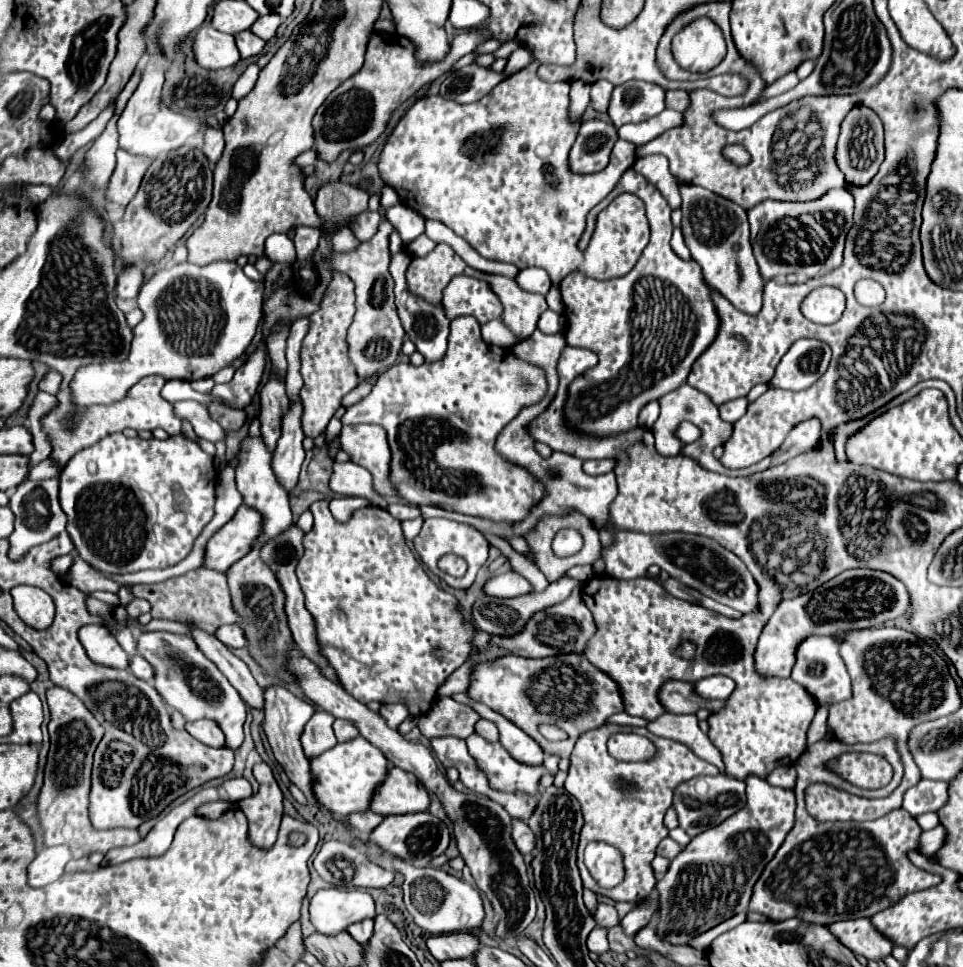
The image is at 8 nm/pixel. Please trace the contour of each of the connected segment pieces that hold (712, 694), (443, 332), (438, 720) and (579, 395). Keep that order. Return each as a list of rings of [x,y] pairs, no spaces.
[[[713,675],[713,677],[701,679],[699,683],[695,683],[695,689],[697,689],[699,697],[703,697],[707,701],[715,701],[715,699],[725,701],[731,695],[731,691],[735,689],[735,681],[731,681],[725,675]]]
[[[399,251],[391,259],[391,275],[395,279],[395,305],[397,305],[397,311],[399,311],[399,317],[401,317],[401,323],[403,323],[407,337],[417,345],[417,351],[425,357],[425,361],[433,363],[433,361],[439,361],[447,351],[447,337],[449,337],[449,323],[451,321],[445,315],[443,307],[431,305],[423,297],[413,295],[409,291],[407,279],[405,279],[405,271],[407,271],[409,263],[411,263],[411,257],[407,257],[405,251]]]
[[[451,697],[435,699],[435,705],[419,717],[419,729],[425,737],[454,736],[466,739],[475,731],[475,724],[481,717],[469,707]]]
[[[633,169],[623,173],[619,185],[587,215],[587,229],[578,241],[578,248],[585,250],[597,215],[621,193],[641,197],[651,223],[651,239],[643,249],[643,257],[635,263],[635,269],[607,281],[573,271],[561,281],[567,345],[585,347],[599,355],[597,367],[569,385],[565,417],[571,427],[601,437],[635,429],[641,407],[685,383],[695,359],[719,333],[719,315],[711,301],[709,285],[695,261],[683,261],[673,253],[669,245],[673,233],[671,209],[643,175]]]

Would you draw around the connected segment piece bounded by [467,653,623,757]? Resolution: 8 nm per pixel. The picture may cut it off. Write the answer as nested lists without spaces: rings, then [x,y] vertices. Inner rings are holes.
[[[575,653],[545,657],[543,665],[539,665],[539,659],[523,659],[519,655],[503,655],[479,663],[475,665],[475,673],[471,673],[471,689],[467,689],[467,695],[511,719],[519,729],[533,737],[545,753],[559,757],[569,757],[579,735],[589,731],[587,713],[591,713],[591,729],[597,729],[609,715],[623,711],[617,683],[603,671],[595,669],[585,656]],[[539,723],[559,725],[567,731],[567,741],[547,741],[537,729]]]

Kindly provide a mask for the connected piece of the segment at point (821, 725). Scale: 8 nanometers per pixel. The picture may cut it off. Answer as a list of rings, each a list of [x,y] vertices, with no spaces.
[[[829,703],[817,705],[815,719],[813,719],[813,723],[811,723],[811,727],[809,727],[809,733],[807,733],[809,745],[813,745],[815,741],[819,741],[821,737],[827,735],[827,715],[829,715]]]

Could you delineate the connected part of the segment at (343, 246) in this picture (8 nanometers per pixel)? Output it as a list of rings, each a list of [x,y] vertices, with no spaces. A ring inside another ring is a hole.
[[[345,227],[339,229],[339,231],[335,231],[335,233],[331,233],[329,239],[331,239],[335,251],[345,251],[345,253],[349,253],[349,249],[357,249],[359,243],[361,243],[361,241],[359,241],[349,229],[345,229]]]

